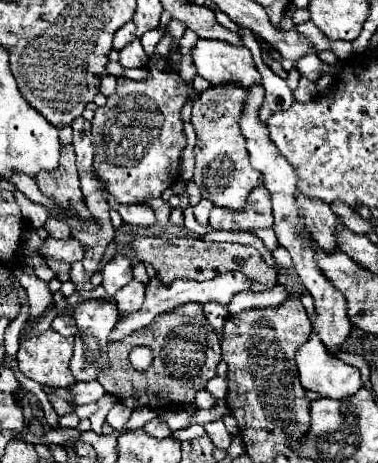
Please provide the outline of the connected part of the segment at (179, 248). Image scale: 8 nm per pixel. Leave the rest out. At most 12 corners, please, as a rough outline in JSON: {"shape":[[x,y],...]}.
{"shape":[[135,235],[131,249],[175,279],[207,281],[243,271],[259,291],[277,271],[253,247],[191,237]]}

